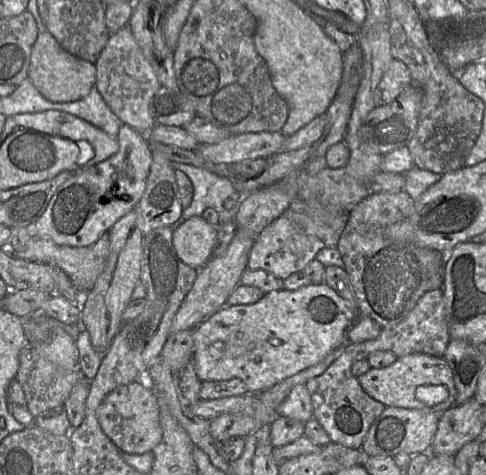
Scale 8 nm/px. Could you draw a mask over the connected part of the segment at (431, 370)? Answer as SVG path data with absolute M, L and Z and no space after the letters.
M413 353L397 358L387 367L371 368L357 378L363 390L385 407L419 409L441 414L452 407L457 398L451 367L443 357Z

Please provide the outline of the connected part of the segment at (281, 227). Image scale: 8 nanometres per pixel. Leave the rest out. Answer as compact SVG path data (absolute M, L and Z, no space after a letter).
M283 214L270 223L255 240L249 254L247 269L265 270L284 280L295 272L303 271L325 246L318 237L305 233L288 214Z

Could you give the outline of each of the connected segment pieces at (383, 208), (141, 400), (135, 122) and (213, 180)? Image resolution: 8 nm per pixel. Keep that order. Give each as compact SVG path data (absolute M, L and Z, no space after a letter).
M405 190L371 193L350 211L335 246L353 287L357 315L372 318L382 329L400 323L425 293L442 288L444 255L441 252L384 236L386 227L414 212L415 201Z
M146 379L133 381L110 392L96 410L103 432L114 445L128 454L152 451L162 440L158 396L146 384Z
M129 25L110 34L106 46L95 62L95 67L95 86L109 108L123 124L140 133L148 133L156 125L150 112L150 103L161 84Z
M180 162L171 163L174 169L184 172L189 177L194 188L192 202L172 225L173 229L193 216L201 216L207 208L221 211L221 205L224 204L225 198L227 199L225 201L227 209L234 209L236 206L237 210L239 209L244 196L235 190L230 178L193 165Z

